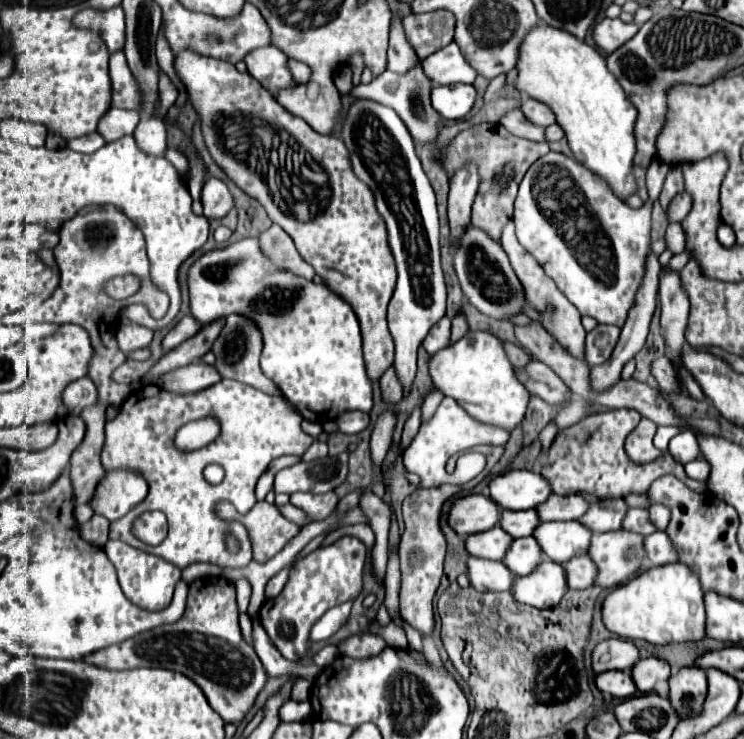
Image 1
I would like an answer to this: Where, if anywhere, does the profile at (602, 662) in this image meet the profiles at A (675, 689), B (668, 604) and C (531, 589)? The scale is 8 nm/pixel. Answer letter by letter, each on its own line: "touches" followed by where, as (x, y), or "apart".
A: apart
B: touches (623, 638)
C: apart

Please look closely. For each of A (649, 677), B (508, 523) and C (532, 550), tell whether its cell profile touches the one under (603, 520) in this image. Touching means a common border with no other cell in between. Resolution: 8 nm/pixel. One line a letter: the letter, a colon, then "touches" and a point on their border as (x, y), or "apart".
A: apart
B: apart
C: apart

